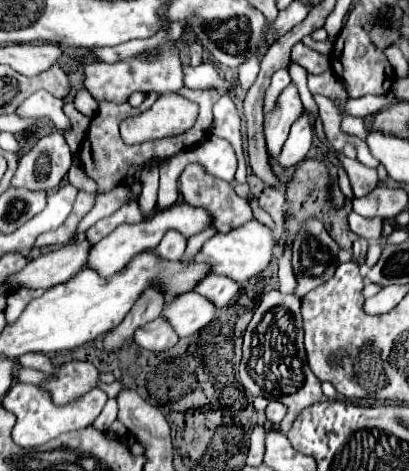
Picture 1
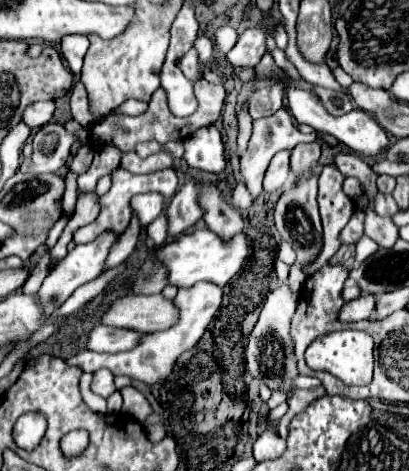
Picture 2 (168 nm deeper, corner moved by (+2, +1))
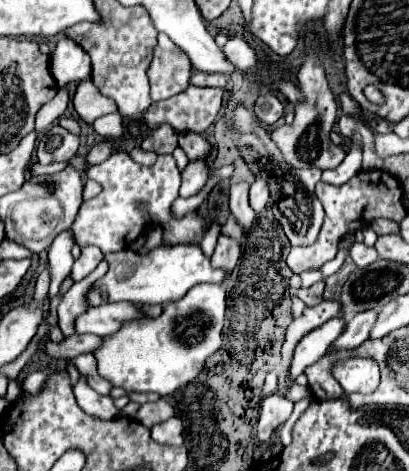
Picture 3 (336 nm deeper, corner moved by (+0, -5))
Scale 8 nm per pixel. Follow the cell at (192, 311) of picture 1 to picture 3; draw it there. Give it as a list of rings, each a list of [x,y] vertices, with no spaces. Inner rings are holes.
[[[100,304],[92,306],[82,312],[74,320],[74,330],[78,334],[94,334],[94,336],[108,336],[114,334],[124,320],[132,320],[144,316],[134,304]]]

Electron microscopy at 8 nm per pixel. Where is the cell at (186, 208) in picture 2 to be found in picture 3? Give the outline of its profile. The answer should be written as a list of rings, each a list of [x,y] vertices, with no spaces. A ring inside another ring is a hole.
[[[190,160],[188,166],[180,172],[182,174],[182,186],[180,186],[180,196],[188,198],[200,192],[200,188],[208,180],[208,162],[206,160]]]

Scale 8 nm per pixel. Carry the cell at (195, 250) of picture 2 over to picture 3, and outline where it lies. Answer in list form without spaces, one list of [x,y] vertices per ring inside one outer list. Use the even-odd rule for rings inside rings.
[[[158,246],[152,252],[140,256],[132,250],[120,250],[106,254],[108,272],[86,294],[88,306],[104,302],[132,302],[132,304],[166,304],[182,298],[192,286],[200,282],[224,282],[224,272],[214,270],[210,260],[198,246]]]

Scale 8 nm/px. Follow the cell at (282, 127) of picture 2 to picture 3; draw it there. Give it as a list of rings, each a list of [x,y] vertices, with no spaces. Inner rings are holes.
[[[236,184],[230,188],[230,214],[236,218],[236,222],[242,226],[244,232],[254,224],[256,218],[246,196],[248,196],[248,184]]]

